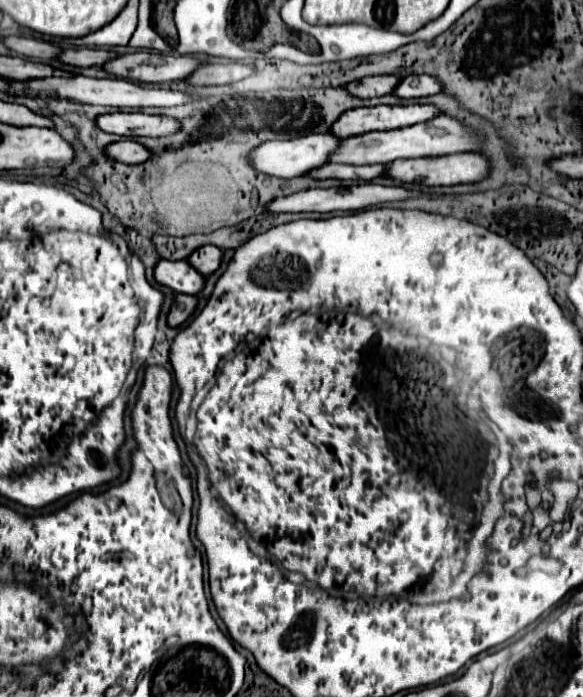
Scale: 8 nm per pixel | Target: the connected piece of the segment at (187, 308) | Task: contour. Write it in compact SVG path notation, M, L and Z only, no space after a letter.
M176 294L174 296L174 304L168 312L168 324L172 328L178 328L196 308L196 298L188 296L188 294Z

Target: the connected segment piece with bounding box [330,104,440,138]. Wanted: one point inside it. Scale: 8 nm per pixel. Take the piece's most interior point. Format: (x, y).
(353, 122)

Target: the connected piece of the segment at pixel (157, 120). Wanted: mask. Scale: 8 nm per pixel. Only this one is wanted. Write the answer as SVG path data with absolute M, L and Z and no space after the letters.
M114 112L96 118L96 126L118 136L168 136L180 130L174 118L148 116L142 112Z

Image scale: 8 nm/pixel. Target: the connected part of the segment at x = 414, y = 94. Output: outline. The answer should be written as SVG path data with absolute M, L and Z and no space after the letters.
M410 74L410 76L404 76L396 90L392 94L396 94L398 98L422 98L422 96L430 96L430 94L438 94L442 88L440 88L440 82L432 76L416 76L416 74Z

